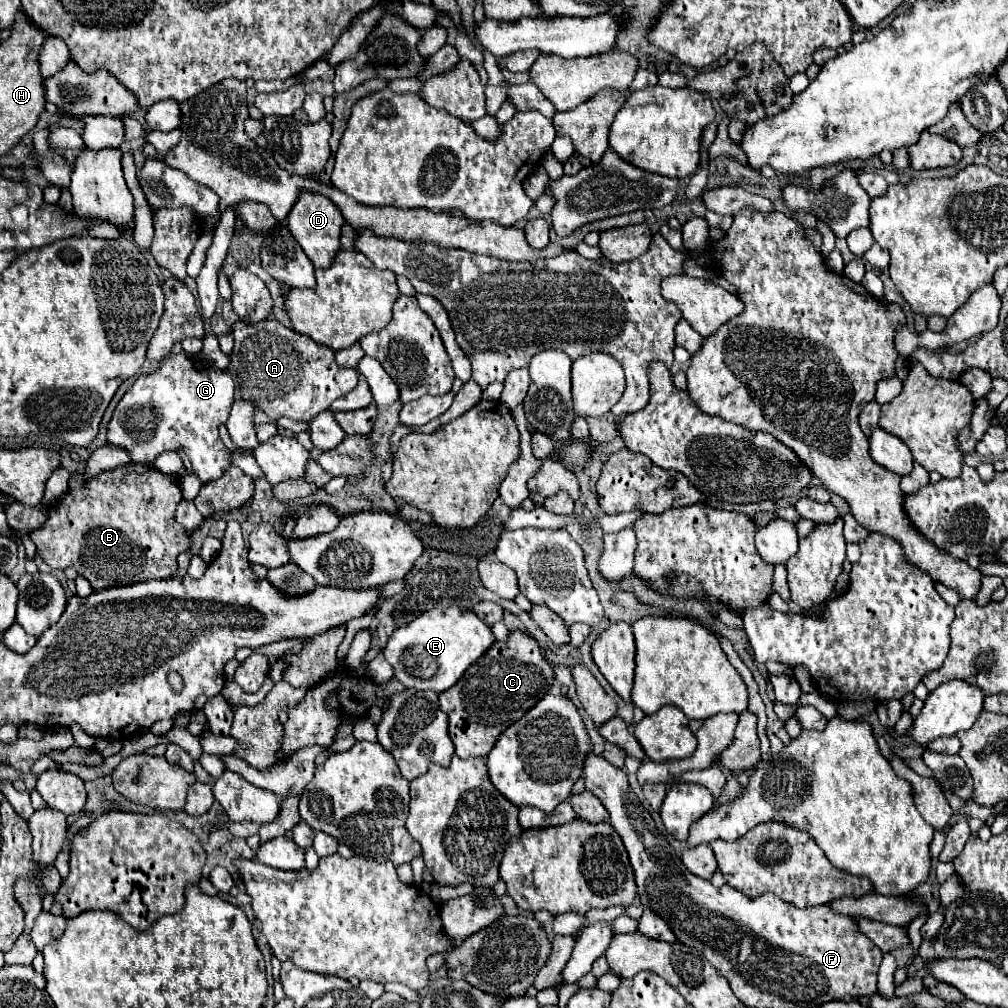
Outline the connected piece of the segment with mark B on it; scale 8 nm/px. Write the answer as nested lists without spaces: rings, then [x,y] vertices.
[[[125,464],[113,470],[103,470],[87,478],[83,470],[75,472],[69,480],[69,490],[47,506],[47,522],[33,530],[29,538],[37,546],[37,554],[53,570],[73,568],[85,576],[93,590],[113,586],[137,584],[153,578],[171,578],[177,572],[177,556],[187,552],[193,544],[189,532],[175,520],[175,508],[183,500],[179,478],[159,472],[151,464]]]

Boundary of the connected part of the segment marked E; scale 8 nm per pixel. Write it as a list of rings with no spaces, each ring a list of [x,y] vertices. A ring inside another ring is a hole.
[[[449,606],[423,612],[413,622],[399,626],[391,634],[383,654],[395,670],[395,678],[403,682],[403,686],[417,690],[429,688],[441,694],[451,688],[493,642],[495,636],[491,628],[483,624],[473,610]]]

